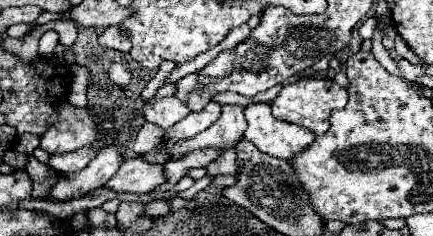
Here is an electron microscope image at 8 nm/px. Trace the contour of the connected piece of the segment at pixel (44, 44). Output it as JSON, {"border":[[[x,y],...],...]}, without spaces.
{"border":[[[49,30],[42,35],[39,40],[39,56],[42,58],[52,57],[53,51],[59,42],[59,35],[53,31]]]}

